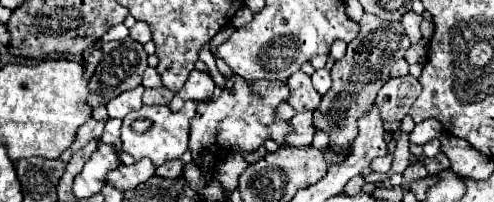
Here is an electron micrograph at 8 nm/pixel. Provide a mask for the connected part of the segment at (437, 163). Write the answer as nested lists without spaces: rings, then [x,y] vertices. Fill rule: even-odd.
[[[440,153],[438,157],[434,157],[434,159],[424,159],[424,165],[426,165],[426,169],[428,169],[428,173],[430,175],[438,175],[440,171],[444,171],[444,169],[450,169],[450,161],[448,161],[448,157],[444,155],[444,153]]]

